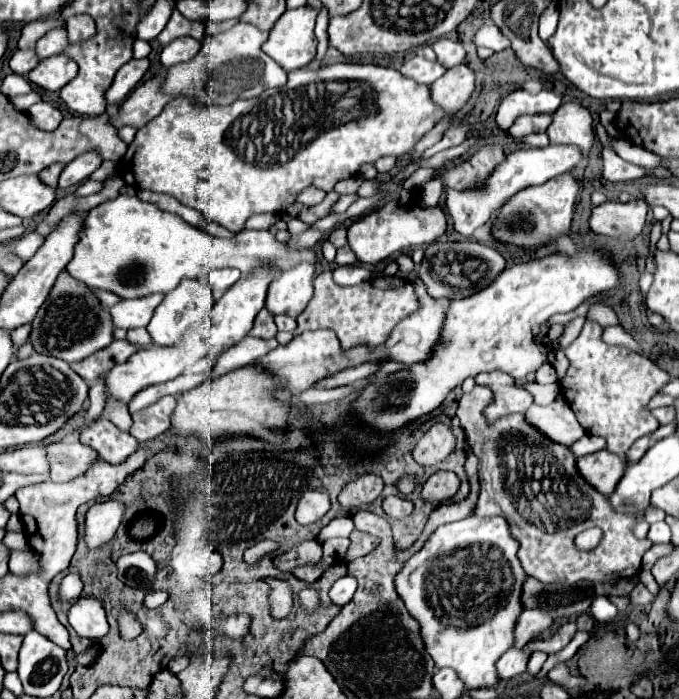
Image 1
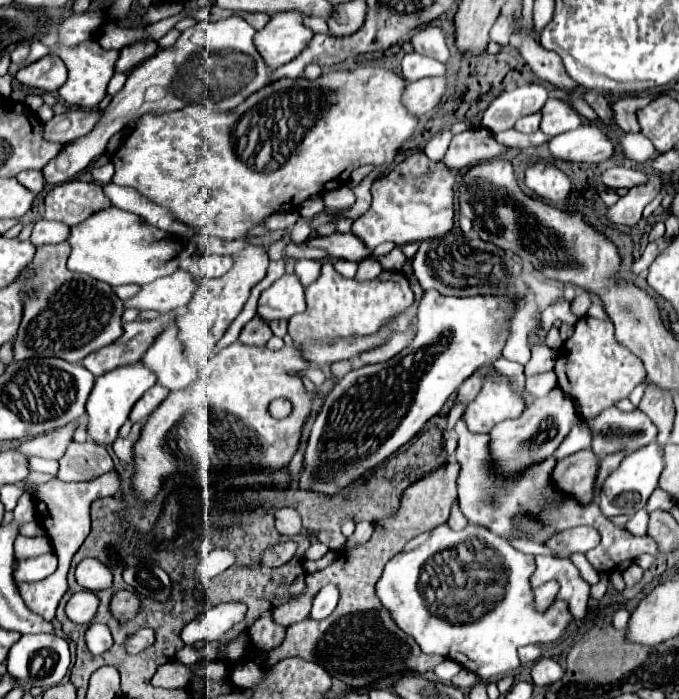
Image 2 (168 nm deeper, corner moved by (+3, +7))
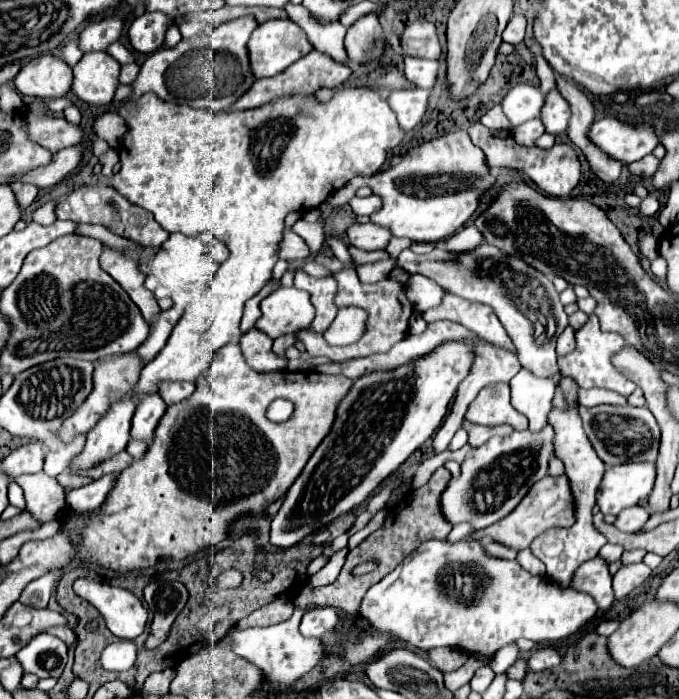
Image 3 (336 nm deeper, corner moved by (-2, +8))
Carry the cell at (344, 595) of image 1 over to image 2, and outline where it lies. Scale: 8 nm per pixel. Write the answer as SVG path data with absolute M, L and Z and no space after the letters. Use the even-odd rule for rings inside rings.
M324 586L312 600L310 618L326 618L338 604L338 586Z

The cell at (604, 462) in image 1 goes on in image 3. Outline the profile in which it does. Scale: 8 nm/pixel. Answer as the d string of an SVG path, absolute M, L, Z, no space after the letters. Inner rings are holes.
M545 475L543 479L539 479L527 493L527 497L523 497L523 501L519 503L519 509L515 509L515 513L507 515L503 521L497 521L495 525L489 525L481 531L471 533L473 541L481 541L483 537L491 537L493 541L507 545L515 551L527 549L531 545L531 541L541 535L543 531L551 529L551 527L571 527L575 523L575 505L573 505L573 495L569 489L569 481L565 475L561 477L549 477Z

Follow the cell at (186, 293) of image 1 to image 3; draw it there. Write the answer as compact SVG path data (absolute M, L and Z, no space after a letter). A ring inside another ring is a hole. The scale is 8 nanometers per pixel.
M161 383L159 395L167 405L175 405L179 401L185 401L195 391L193 383Z

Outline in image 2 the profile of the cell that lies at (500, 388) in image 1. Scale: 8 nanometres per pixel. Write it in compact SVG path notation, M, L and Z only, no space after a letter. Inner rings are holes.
M486 376L478 398L468 404L464 420L470 432L490 432L498 422L518 418L522 410L524 402L510 390L510 378L500 376L500 380L494 380L492 376Z

